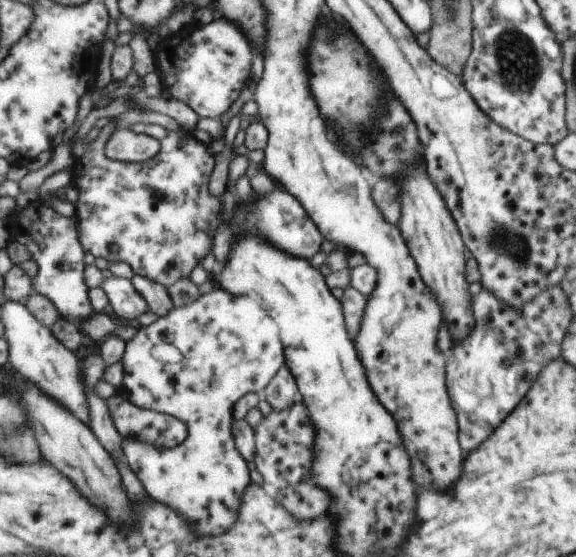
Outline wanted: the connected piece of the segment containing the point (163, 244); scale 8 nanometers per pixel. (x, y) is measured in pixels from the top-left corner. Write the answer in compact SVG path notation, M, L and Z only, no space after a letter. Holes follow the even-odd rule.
M111 119L86 154L78 160L79 176L76 186L80 193L75 205L78 210L80 236L86 252L93 253L97 258L105 258L108 262L126 262L139 276L171 289L184 278L190 278L199 263L213 252L223 208L222 195L213 197L209 191L217 159L209 153L209 146L190 131L171 131L161 125L143 123L130 125L130 129L137 134L146 134L160 140L162 151L152 161L144 163L124 163L110 159L106 150L118 131L116 119ZM113 245L119 246L119 250L113 251Z

